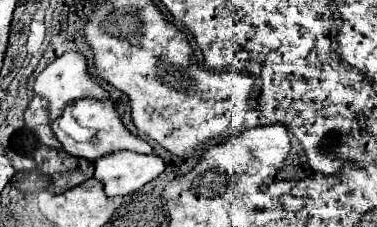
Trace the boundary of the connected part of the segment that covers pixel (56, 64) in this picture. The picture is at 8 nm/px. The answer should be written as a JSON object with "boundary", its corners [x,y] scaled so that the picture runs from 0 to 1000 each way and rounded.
{"boundary":[[[183,225],[172,242],[162,242],[151,269],[141,269],[130,295],[119,295],[119,313],[98,339],[93,357],[93,410],[109,419],[114,436],[130,445],[130,515],[151,524],[167,480],[178,471],[178,454],[199,445],[199,436],[220,436],[220,427],[252,427],[252,436],[279,436],[289,427],[289,401],[279,401],[236,322],[236,286],[231,286],[231,251],[210,225]]]}

